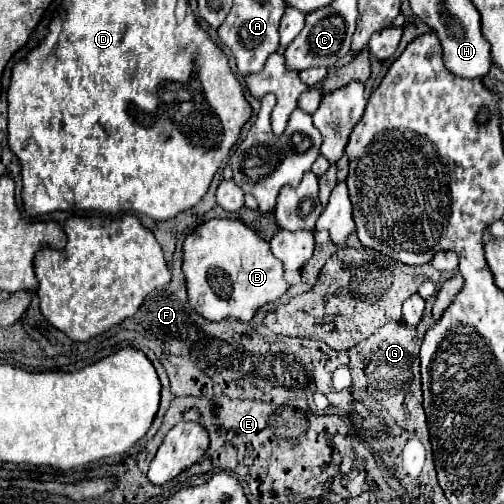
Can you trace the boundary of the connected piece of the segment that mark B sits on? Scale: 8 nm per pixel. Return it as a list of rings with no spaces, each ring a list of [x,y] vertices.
[[[214,218],[210,222],[200,224],[184,242],[184,274],[186,274],[186,286],[188,296],[192,300],[192,306],[204,316],[206,320],[224,320],[224,318],[238,318],[242,322],[252,320],[256,310],[268,302],[278,300],[290,284],[284,278],[284,266],[278,258],[272,256],[270,246],[266,240],[262,240],[256,230],[246,226],[238,218]]]

